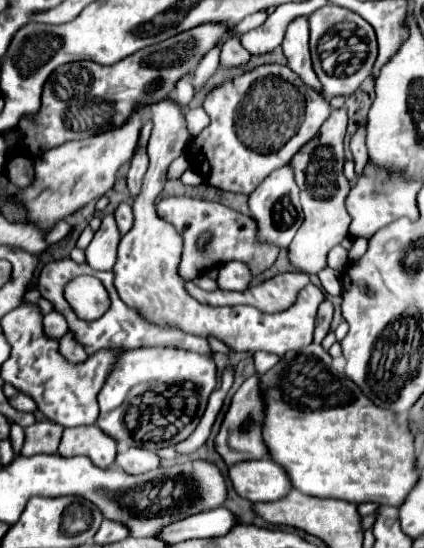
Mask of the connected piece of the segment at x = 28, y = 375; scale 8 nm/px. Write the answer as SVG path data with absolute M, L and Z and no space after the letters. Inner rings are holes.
M23 302L11 310L3 320L3 334L11 344L11 356L1 366L1 378L7 384L13 384L23 394L31 396L39 410L53 422L61 426L89 426L97 422L99 404L97 394L103 388L103 382L115 364L121 350L99 350L95 356L89 356L83 364L67 364L65 358L57 352L57 342L43 338L41 312L35 304Z

